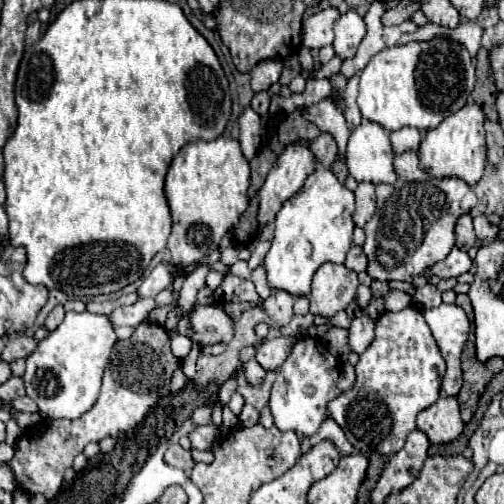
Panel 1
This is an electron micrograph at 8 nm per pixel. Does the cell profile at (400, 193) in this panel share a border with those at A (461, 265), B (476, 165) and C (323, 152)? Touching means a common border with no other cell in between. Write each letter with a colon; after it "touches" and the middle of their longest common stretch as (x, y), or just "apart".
A: touches (443, 259)
B: touches (439, 177)
C: apart

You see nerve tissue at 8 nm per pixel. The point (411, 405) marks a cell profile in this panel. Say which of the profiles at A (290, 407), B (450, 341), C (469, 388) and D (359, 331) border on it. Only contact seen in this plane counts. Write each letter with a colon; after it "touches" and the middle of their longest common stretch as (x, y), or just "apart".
A: touches (330, 401)
B: touches (438, 349)
C: apart
D: touches (371, 341)

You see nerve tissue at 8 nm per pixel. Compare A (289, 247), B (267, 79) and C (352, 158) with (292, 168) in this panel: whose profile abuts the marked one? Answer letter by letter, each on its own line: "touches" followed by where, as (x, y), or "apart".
A: touches (287, 200)
B: apart
C: apart

